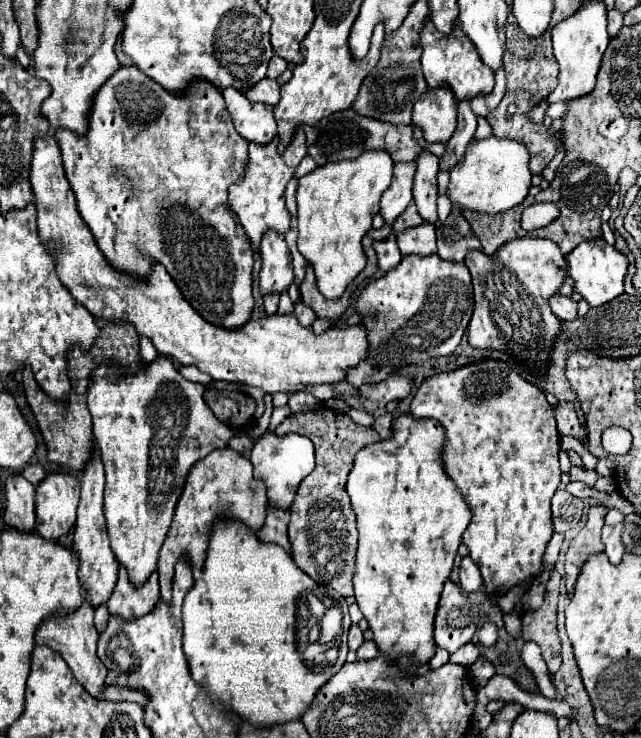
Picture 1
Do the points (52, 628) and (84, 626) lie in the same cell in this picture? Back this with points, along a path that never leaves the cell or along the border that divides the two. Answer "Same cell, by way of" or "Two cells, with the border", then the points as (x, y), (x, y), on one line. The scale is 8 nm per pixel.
Same cell, by way of (67, 622)

